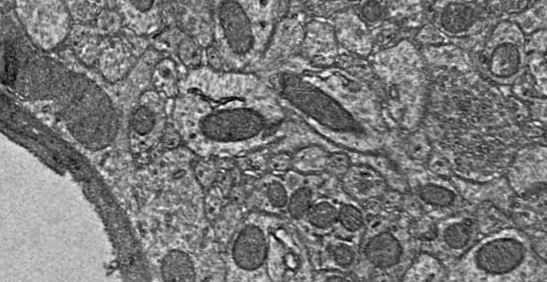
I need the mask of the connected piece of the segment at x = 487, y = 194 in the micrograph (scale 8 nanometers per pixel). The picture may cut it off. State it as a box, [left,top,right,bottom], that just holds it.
[449,174,516,216]

